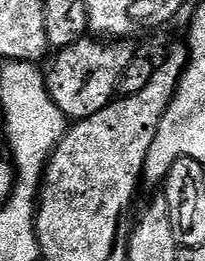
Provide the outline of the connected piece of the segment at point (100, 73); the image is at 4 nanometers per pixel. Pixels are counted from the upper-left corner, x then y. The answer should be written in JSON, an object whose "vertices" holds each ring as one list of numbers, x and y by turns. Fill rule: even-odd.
{"vertices":[[87,37,76,45,61,48,55,54,58,56,55,57,50,72,45,72,45,83,52,101,67,120,87,119,92,117,92,113,100,113,100,109,114,102,118,95,120,73,124,73,124,69,128,69,136,57,136,51,130,46,126,41,99,41]]}

